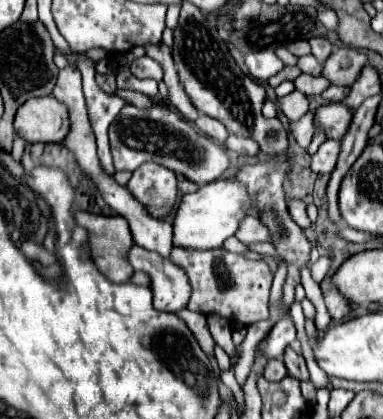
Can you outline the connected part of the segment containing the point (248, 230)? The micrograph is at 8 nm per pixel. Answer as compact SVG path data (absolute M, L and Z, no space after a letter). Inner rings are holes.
M250 217L244 225L240 225L236 239L250 245L250 243L268 243L270 241L270 231L264 227L264 223L256 217Z

